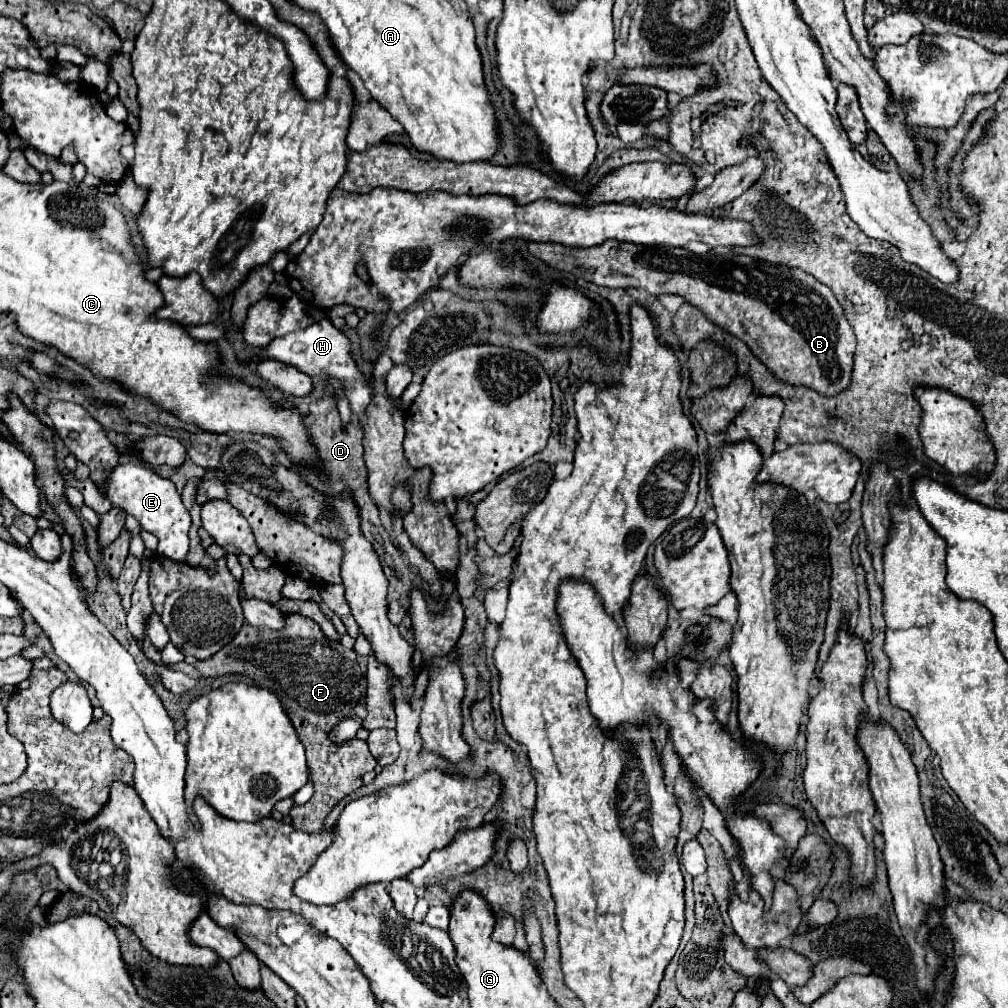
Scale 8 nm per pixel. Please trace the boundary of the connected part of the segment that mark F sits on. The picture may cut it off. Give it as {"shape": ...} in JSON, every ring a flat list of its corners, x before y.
{"shape":[[290,613,282,631,244,625,236,639,232,639,208,661,196,661,194,665,178,663,172,665,172,669,184,671,190,677,246,673,258,687,270,689,280,699,282,707,292,719,294,729,298,731,298,737,306,745,306,757,310,767,308,777,314,785,312,799,304,805,294,805,290,811,292,827,296,829,304,829,306,833,320,831,332,807,346,795,358,791,362,787,362,775,376,767,376,759,368,751,366,741,354,737,348,743,338,745,330,739,334,725,350,717,352,709,362,697,362,669,356,663,356,651,346,649,342,643,326,639,320,625,304,615]]}

